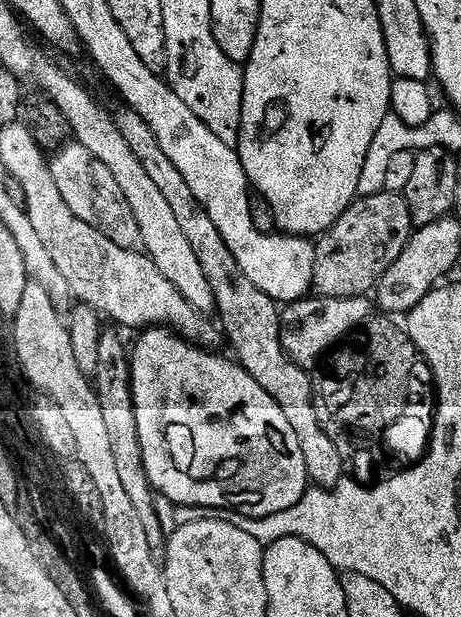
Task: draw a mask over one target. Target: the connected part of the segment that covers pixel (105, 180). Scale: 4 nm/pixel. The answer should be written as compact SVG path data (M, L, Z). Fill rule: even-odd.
M79 142L62 146L50 160L51 174L61 197L82 222L101 231L122 249L138 250L142 244L140 227L130 210L129 201L117 184L112 171L91 155Z

